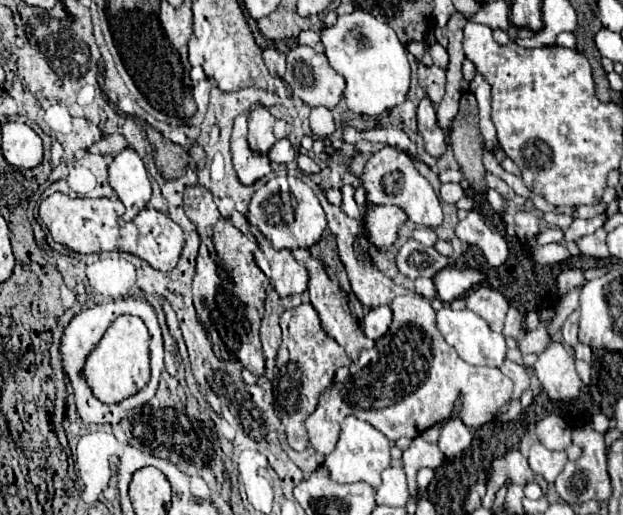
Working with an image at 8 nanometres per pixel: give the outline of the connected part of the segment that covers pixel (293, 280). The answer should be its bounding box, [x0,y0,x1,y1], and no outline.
[256,239,307,298]

